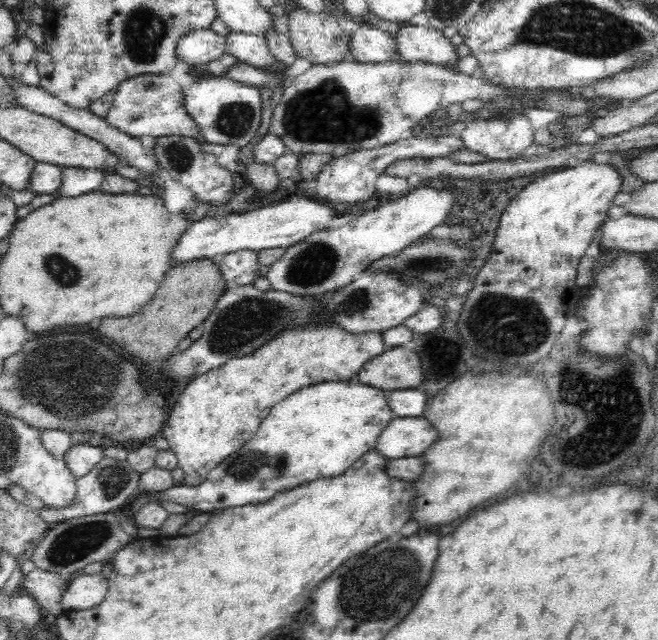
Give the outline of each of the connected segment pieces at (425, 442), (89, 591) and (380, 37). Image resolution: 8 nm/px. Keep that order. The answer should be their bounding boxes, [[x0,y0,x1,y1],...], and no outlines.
[[376,417,439,459],[60,571,107,612],[349,20,401,63]]

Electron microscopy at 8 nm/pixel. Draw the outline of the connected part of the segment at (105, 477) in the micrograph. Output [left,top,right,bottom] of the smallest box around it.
[39,457,141,526]

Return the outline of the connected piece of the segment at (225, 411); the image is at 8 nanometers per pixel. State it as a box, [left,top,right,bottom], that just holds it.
[161,323,386,486]

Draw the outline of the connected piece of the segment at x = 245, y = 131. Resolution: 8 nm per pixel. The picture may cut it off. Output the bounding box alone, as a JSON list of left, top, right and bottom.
[183,77,260,147]

